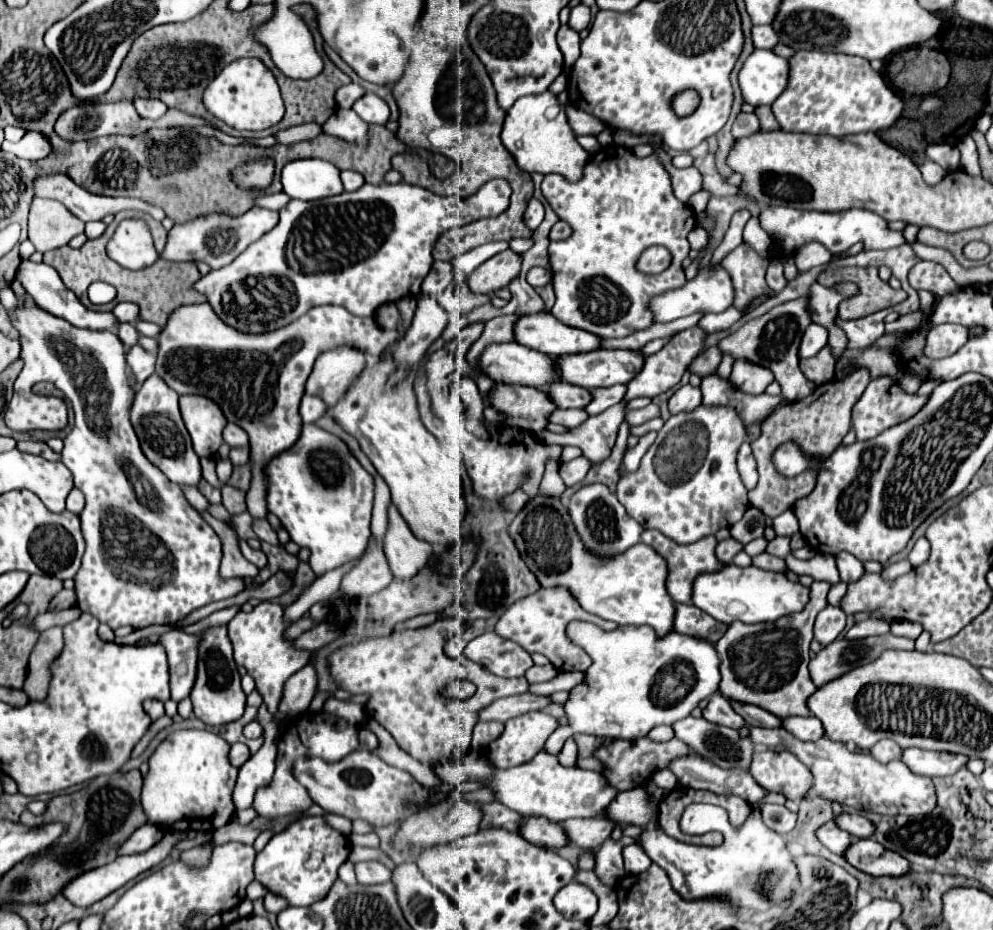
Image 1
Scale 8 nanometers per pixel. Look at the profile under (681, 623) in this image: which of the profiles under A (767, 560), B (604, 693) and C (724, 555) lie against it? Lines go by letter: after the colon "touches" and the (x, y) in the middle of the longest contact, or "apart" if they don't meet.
A: apart
B: touches (694, 635)
C: apart

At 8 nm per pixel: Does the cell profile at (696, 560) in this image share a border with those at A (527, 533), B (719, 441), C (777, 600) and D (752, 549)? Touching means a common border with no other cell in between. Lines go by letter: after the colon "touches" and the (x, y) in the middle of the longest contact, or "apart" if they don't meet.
A: touches (666, 567)
B: touches (674, 540)
C: touches (700, 574)
D: apart

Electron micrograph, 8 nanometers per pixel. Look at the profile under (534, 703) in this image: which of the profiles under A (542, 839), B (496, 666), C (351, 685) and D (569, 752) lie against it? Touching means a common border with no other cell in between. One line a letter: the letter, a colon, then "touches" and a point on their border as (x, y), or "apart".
A: apart
B: apart
C: touches (497, 700)
D: apart

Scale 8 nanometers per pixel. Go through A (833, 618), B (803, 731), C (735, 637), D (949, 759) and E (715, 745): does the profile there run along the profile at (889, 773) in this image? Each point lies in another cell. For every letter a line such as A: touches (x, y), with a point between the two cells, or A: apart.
A: apart
B: touches (798, 738)
C: touches (724, 696)
D: touches (912, 770)
E: touches (720, 724)

